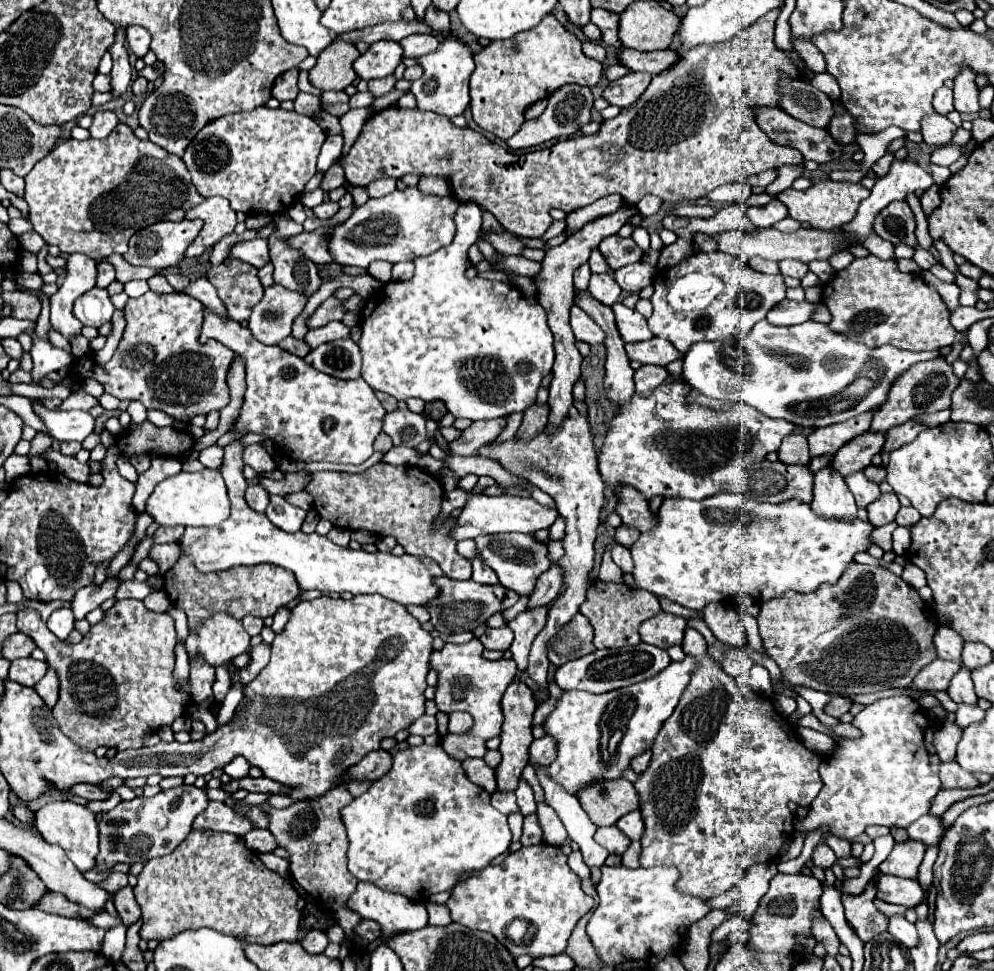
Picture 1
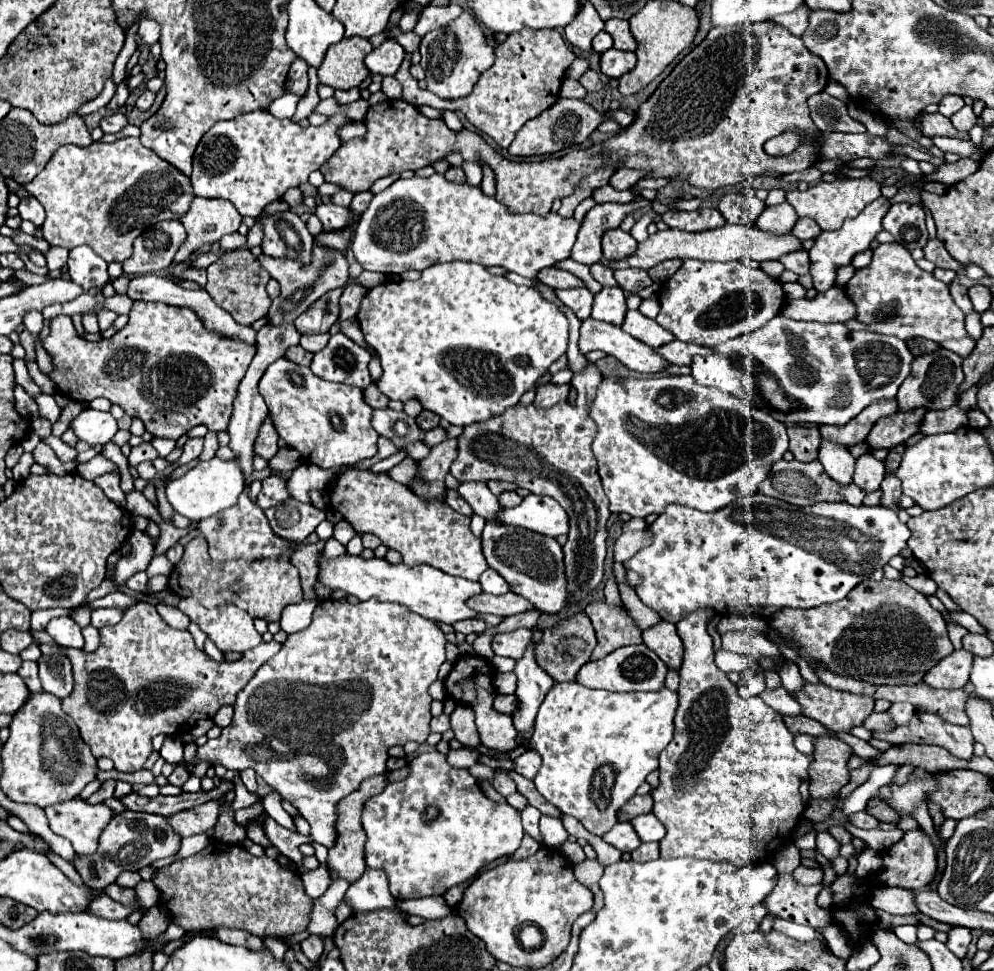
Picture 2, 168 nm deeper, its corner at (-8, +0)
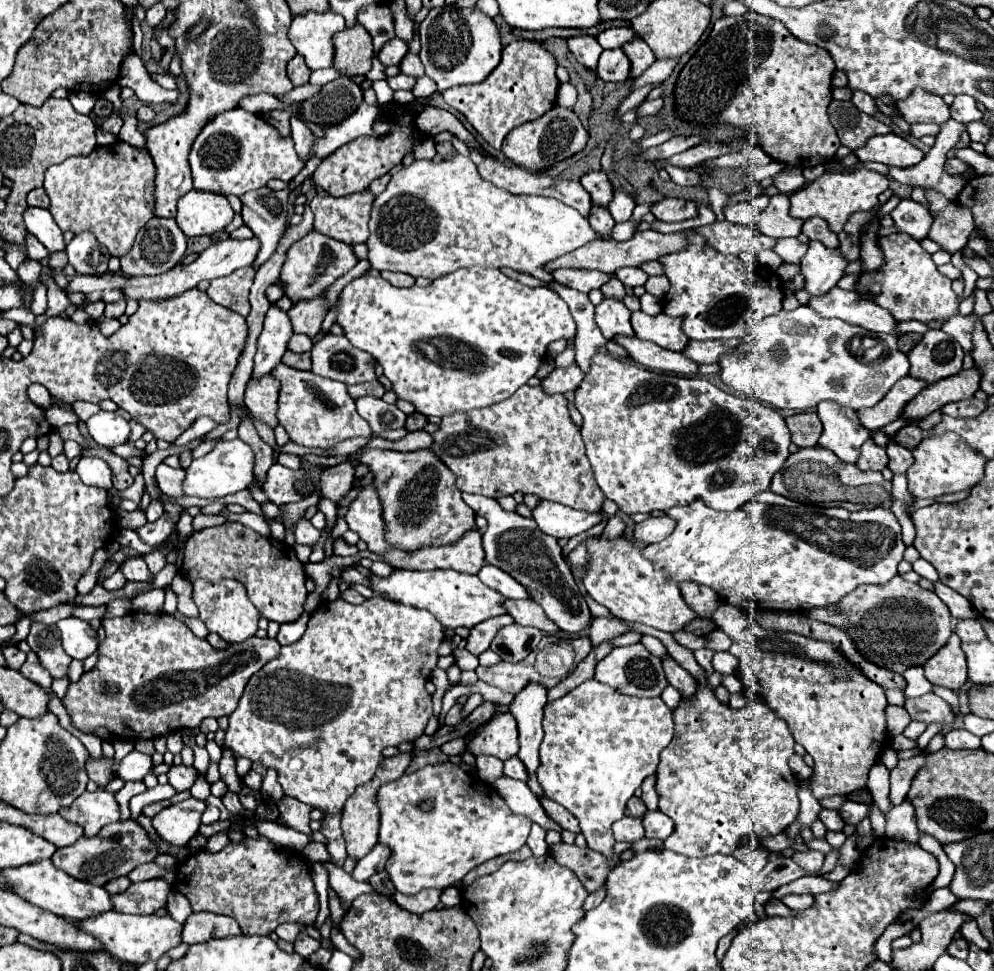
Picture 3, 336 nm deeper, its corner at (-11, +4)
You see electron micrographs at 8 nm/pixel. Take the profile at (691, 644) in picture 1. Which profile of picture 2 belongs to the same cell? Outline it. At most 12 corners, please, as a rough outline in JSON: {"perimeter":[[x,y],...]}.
{"perimeter":[[683,641],[653,813],[661,857],[767,861],[813,761],[715,665]]}

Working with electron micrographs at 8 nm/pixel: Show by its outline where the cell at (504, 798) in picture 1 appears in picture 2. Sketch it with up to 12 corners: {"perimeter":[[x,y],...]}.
{"perimeter":[[495,771],[493,787],[503,797],[515,789],[513,779],[503,771]]}

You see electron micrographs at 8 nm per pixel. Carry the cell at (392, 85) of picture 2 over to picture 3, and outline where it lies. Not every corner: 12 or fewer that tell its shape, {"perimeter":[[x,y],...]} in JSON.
{"perimeter":[[404,73],[388,77],[394,91],[412,89],[416,79]]}

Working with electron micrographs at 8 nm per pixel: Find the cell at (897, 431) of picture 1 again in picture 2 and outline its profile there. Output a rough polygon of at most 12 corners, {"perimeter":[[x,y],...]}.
{"perimeter":[[953,409],[929,411],[921,433],[935,435],[969,427],[967,413]]}

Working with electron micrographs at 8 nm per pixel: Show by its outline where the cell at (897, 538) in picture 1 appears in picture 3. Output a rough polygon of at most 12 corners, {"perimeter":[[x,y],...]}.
{"perimeter":[[672,507],[678,585],[802,613],[898,573],[890,509]]}

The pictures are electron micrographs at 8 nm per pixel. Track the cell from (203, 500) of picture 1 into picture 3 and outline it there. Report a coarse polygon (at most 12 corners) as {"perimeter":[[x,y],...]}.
{"perimeter":[[220,441],[194,459],[186,497],[222,499],[254,479],[254,453]]}

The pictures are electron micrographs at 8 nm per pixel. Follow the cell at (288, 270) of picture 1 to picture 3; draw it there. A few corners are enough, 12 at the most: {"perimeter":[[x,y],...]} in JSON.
{"perimeter":[[290,189],[240,197],[244,225],[260,241],[262,265],[290,229]]}

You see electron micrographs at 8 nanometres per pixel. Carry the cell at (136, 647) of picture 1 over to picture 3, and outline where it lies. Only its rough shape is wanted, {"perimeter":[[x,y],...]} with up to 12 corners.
{"perimeter":[[166,613],[104,619],[72,725],[154,739],[230,715],[280,653]]}

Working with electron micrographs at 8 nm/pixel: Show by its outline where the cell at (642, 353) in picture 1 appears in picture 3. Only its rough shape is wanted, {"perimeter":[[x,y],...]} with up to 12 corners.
{"perimeter":[[738,339],[688,341],[682,355],[696,363],[718,363]]}

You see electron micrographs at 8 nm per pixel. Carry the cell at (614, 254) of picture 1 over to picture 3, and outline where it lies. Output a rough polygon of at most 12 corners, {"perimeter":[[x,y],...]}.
{"perimeter":[[604,207],[590,211],[590,225],[600,239],[610,241],[612,215]]}

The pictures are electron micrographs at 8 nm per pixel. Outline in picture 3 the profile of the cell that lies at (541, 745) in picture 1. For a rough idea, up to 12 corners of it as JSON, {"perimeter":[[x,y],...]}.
{"perimeter":[[518,757],[504,763],[504,775],[528,781],[526,765]]}

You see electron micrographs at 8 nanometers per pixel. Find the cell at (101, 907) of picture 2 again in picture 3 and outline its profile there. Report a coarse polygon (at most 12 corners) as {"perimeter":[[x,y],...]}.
{"perimeter":[[166,879],[112,895],[114,911],[152,915],[166,905]]}

